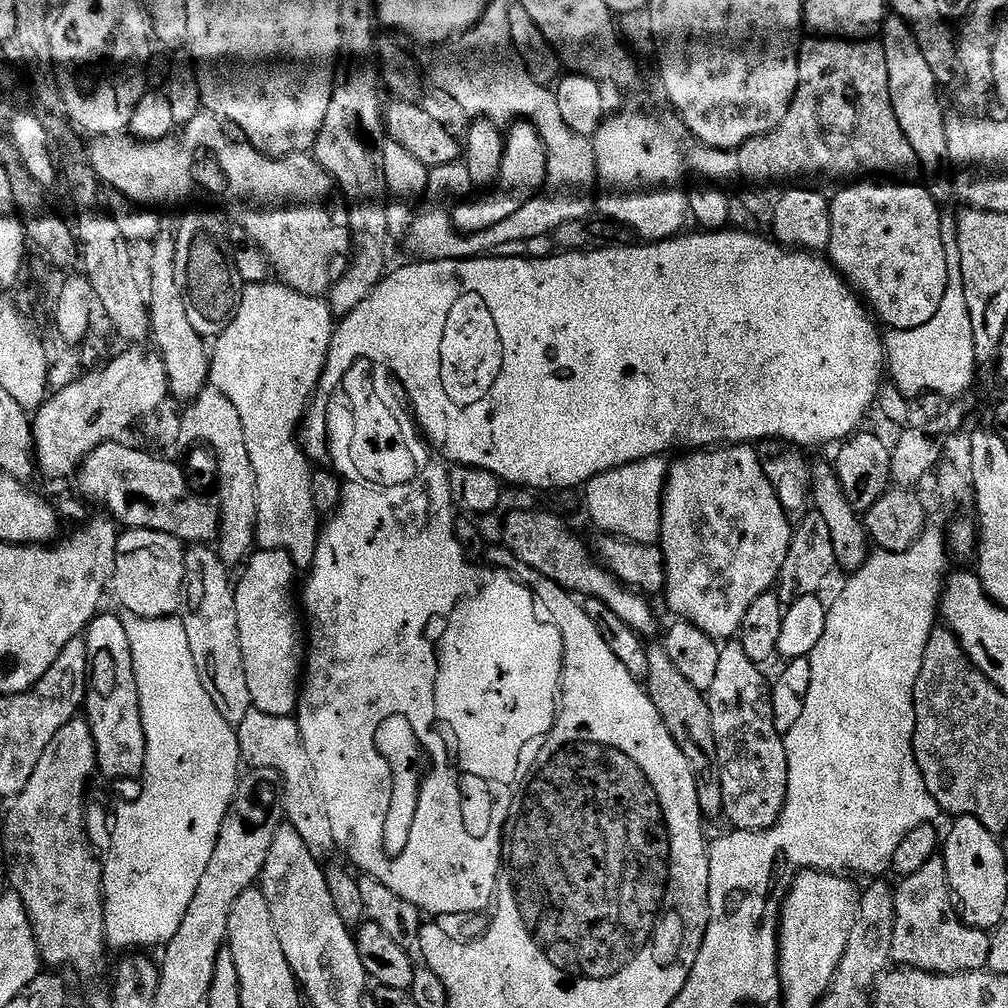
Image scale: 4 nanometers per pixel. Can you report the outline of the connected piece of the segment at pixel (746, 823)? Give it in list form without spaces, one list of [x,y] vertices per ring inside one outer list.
[[[729,639],[718,654],[718,670],[706,694],[722,778],[723,819],[742,832],[761,832],[776,825],[788,793],[786,746],[774,726],[772,689],[760,672],[761,665],[746,655],[739,639]]]

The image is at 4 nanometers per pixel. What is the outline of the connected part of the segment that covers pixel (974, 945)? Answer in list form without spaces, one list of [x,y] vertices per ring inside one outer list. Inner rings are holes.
[[[937,858],[926,862],[922,870],[903,877],[899,883],[900,885],[897,883],[894,888],[896,917],[894,918],[894,942],[892,943],[891,963],[893,965],[904,970],[932,972],[935,976],[960,976],[963,972],[979,972],[987,969],[992,937],[985,929],[972,928],[964,923],[954,903],[952,889],[948,887],[948,875],[943,859]]]

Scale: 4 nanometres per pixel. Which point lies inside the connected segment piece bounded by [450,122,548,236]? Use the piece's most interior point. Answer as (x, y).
(524, 165)

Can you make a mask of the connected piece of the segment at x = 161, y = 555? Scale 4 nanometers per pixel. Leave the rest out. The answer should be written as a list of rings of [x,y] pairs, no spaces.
[[[130,528],[119,533],[116,542],[116,574],[114,592],[120,599],[120,608],[130,614],[138,614],[142,618],[162,618],[175,616],[181,611],[184,598],[184,554],[186,548],[181,541],[170,534],[162,534],[158,530]]]

